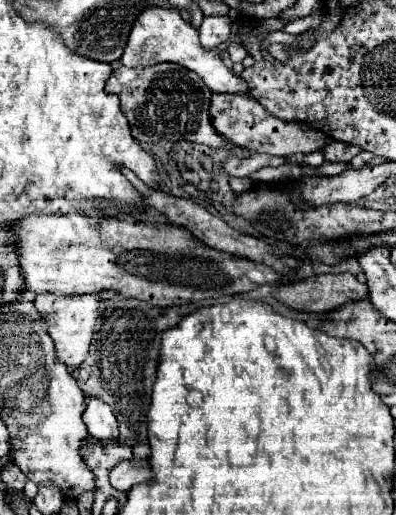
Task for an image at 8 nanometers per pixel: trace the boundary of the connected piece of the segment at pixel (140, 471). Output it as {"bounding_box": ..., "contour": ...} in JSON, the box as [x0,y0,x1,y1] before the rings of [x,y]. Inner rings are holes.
{"bounding_box":[111,459,153,493],"contour":[[[141,459],[121,461],[111,471],[111,485],[117,491],[125,491],[127,493],[133,485],[149,483],[149,481],[153,481],[153,471],[149,467],[149,461],[141,461]]]}

